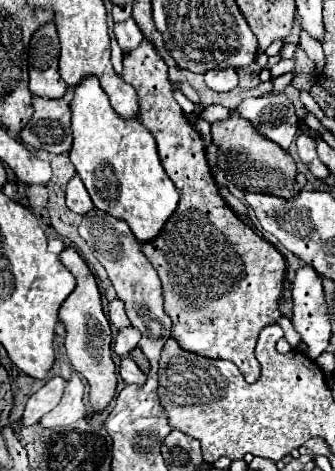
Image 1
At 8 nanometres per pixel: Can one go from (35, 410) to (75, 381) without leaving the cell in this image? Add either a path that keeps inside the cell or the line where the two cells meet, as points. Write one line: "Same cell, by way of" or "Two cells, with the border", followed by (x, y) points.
Two cells, with the border (40, 423), (41, 418), (50, 411), (53, 411), (53, 408), (61, 401), (66, 381)

